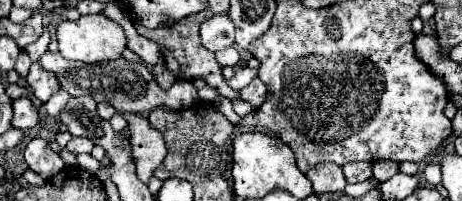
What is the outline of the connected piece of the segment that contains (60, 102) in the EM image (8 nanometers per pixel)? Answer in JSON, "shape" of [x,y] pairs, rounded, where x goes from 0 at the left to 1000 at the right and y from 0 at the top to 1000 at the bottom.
{"shape":[[[139,443],[126,453],[121,473],[113,473],[108,502],[100,512],[100,552],[104,552],[104,572],[108,572],[108,582],[126,582],[126,572],[134,562],[134,542],[143,532],[147,502],[152,502],[152,473],[147,473]]]}

